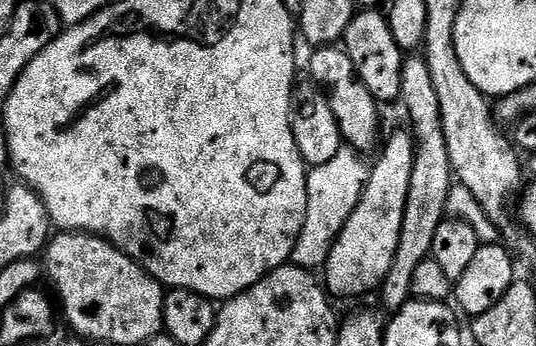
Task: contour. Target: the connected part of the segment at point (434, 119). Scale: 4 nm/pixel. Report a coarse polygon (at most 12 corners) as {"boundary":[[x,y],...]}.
{"boundary":[[424,55],[403,62],[400,107],[415,166],[379,297],[408,304],[455,183]]}

